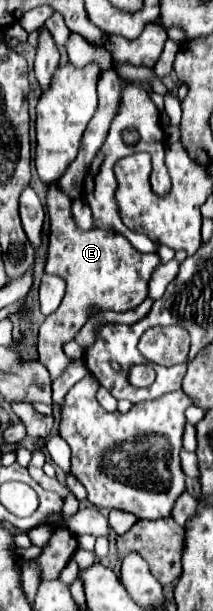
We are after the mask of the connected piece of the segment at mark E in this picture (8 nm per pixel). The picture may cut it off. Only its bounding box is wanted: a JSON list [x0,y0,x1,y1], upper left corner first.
[39,186,161,378]

